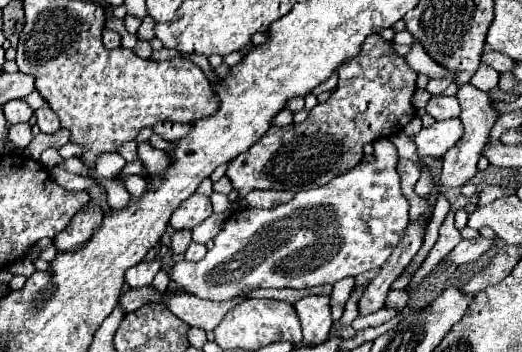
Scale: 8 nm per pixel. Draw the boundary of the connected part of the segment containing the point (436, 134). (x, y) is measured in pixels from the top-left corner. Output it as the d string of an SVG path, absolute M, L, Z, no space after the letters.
M456 117L450 121L436 121L432 127L422 129L412 139L422 157L426 157L426 155L442 157L448 149L452 149L458 143L458 139L462 137L462 129L464 129L464 125Z

